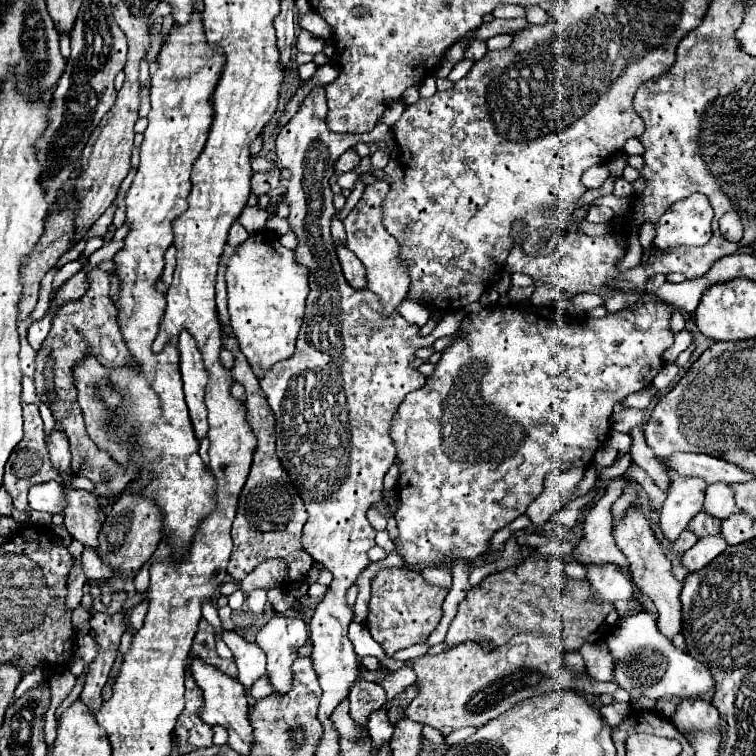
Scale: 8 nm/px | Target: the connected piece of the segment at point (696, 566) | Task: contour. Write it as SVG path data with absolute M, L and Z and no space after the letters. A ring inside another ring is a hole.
M706 536L704 540L698 540L684 556L682 556L682 566L688 572L698 572L702 570L708 562L712 562L718 554L726 550L724 538L722 536Z

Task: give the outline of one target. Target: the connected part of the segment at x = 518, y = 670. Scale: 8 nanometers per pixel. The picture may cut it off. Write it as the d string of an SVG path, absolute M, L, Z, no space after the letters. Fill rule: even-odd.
M540 632L514 636L508 644L486 652L476 642L464 642L440 654L412 660L418 674L418 696L412 702L412 720L438 730L484 726L514 704L558 690L580 690L578 678L564 668L560 640Z

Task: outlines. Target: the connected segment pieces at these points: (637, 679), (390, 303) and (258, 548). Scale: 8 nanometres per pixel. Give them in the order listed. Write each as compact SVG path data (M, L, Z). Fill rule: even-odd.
M650 612L622 618L606 640L608 652L614 656L614 682L630 694L634 706L640 698L704 698L712 692L712 676L704 664L694 660L690 654L680 652L666 636L656 628L656 618Z
M386 180L374 182L366 186L360 202L354 206L354 210L344 218L344 228L348 234L348 248L358 256L358 260L366 266L368 270L368 288L376 292L384 304L384 314L396 312L396 306L408 296L410 290L410 274L406 266L400 260L400 246L394 236L390 236L384 226L382 226L382 202L384 196L388 194L390 184Z
M222 334L224 346L234 354L236 366L232 370L234 380L238 380L246 388L246 408L248 408L248 422L258 438L258 448L254 452L254 464L250 468L250 476L240 492L238 500L238 512L232 524L232 538L234 538L234 550L228 564L230 576L240 582L246 574L250 574L258 562L280 558L286 562L286 582L294 584L306 578L310 568L314 566L314 560L304 552L300 544L302 536L302 524L308 520L304 502L292 484L288 472L282 468L276 452L274 452L274 414L266 402L266 394L262 392L258 378L254 376L248 360L242 356L240 346L234 336ZM258 518L264 518L264 522L258 524Z

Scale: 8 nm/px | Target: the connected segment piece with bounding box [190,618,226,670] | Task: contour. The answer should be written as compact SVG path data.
M202 618L198 624L198 634L196 634L192 650L190 650L190 658L200 658L206 664L212 664L212 666L224 670L222 666L226 666L226 660L218 658L214 636L216 636L216 630Z

